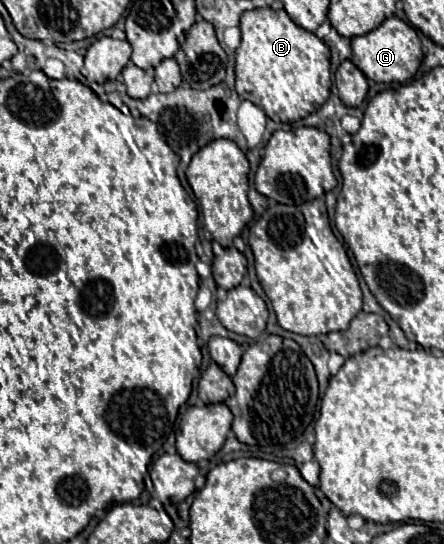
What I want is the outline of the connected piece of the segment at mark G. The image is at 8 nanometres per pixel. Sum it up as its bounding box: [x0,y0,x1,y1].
[350,16,422,82]

